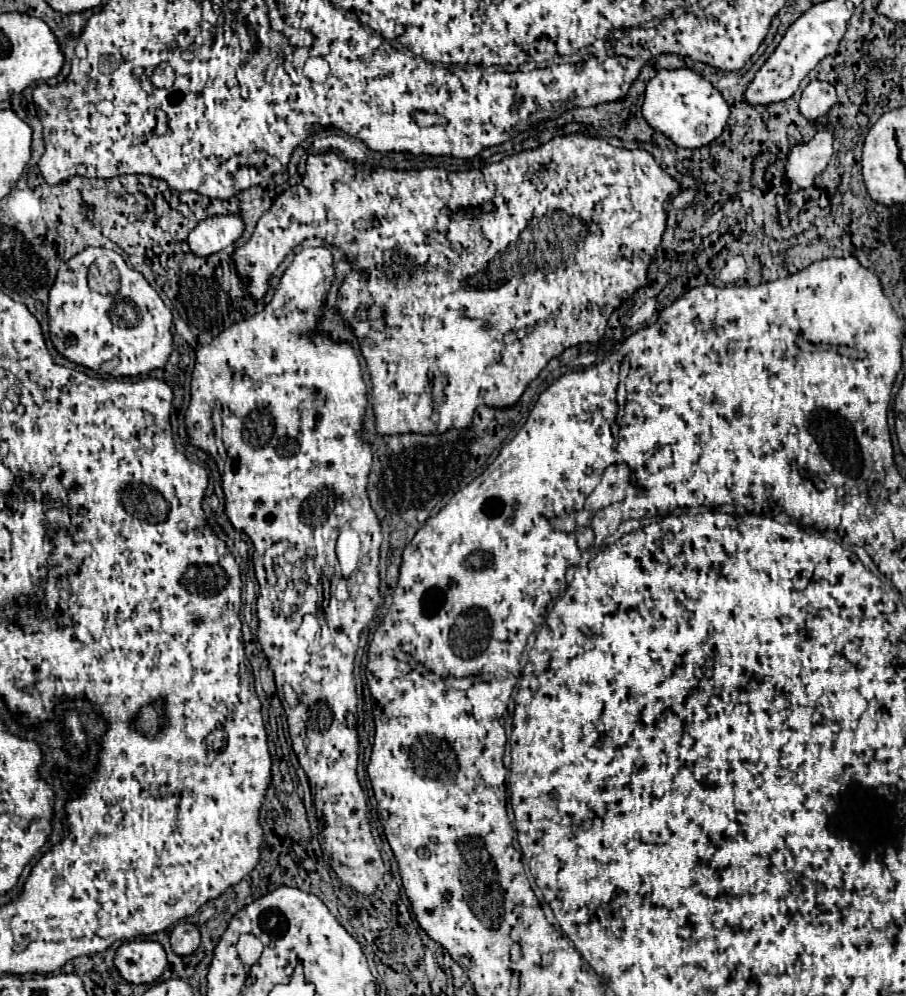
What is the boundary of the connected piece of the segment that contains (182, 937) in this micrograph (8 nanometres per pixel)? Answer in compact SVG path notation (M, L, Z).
M181 922L171 930L171 950L177 956L193 954L199 946L199 930L191 922Z

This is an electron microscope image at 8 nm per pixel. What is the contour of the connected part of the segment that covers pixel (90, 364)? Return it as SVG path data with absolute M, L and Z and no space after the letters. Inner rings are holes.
M85 248L69 258L59 268L49 292L53 346L67 360L95 372L139 376L165 366L173 352L171 324L171 310L145 276L133 270L121 254L107 248Z

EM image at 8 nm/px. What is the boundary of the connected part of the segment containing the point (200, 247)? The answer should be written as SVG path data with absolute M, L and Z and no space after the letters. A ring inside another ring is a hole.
M221 214L201 220L189 234L189 246L197 256L215 254L227 246L233 246L235 240L243 234L245 224L239 214Z

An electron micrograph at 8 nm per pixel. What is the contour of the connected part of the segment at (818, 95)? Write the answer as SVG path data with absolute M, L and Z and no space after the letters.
M813 80L807 84L807 88L801 94L799 100L799 112L803 114L805 120L815 122L817 118L829 114L833 104L837 101L835 88L829 82Z

